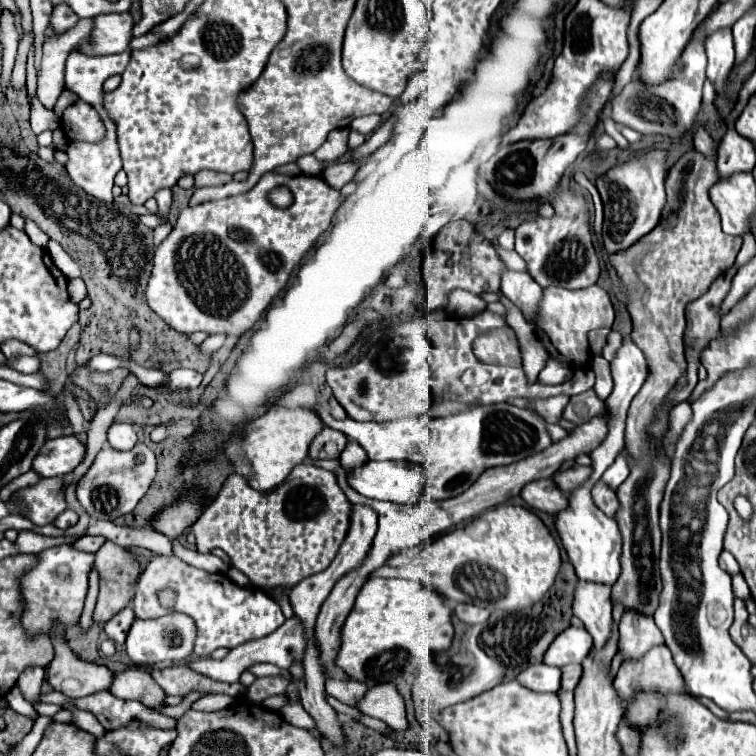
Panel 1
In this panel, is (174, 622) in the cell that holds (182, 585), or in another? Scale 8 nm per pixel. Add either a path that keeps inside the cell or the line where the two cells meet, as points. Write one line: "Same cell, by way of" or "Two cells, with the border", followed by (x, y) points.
Two cells, with the border (172, 609), (173, 611), (187, 614), (195, 622), (197, 628), (197, 638), (195, 639), (193, 656)

